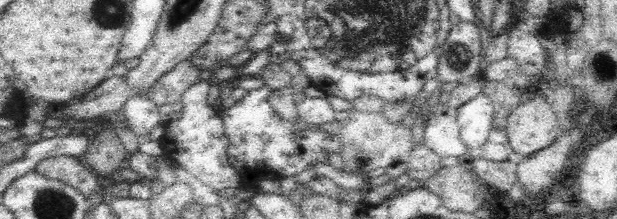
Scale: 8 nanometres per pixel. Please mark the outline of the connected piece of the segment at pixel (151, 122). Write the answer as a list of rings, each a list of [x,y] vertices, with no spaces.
[[[131,96],[124,105],[125,126],[142,140],[148,139],[153,127],[161,123],[160,110],[149,96]]]

